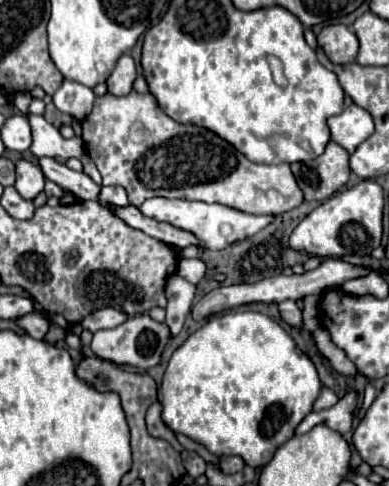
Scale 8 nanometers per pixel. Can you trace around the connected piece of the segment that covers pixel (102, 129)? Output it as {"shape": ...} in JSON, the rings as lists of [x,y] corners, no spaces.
{"shape":[[[131,90],[127,96],[97,96],[93,104],[93,112],[81,122],[83,124],[83,142],[85,152],[95,162],[97,170],[103,176],[103,184],[119,184],[127,190],[133,206],[139,206],[143,200],[153,196],[165,198],[181,198],[181,200],[201,200],[207,204],[223,204],[247,214],[283,214],[293,210],[303,202],[303,194],[289,170],[289,164],[255,164],[249,162],[243,154],[239,154],[229,142],[221,140],[217,134],[199,128],[185,126],[169,116],[157,106],[151,94],[139,94]]]}

